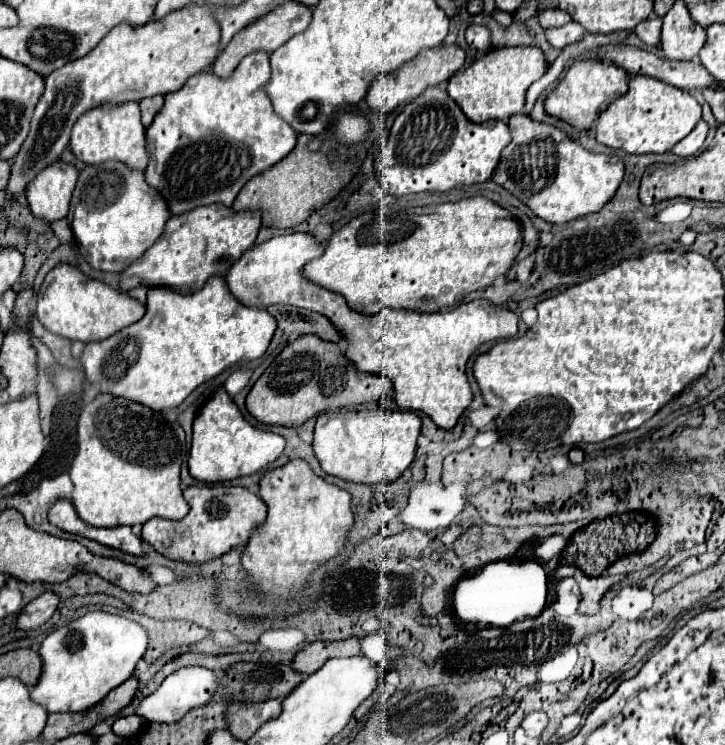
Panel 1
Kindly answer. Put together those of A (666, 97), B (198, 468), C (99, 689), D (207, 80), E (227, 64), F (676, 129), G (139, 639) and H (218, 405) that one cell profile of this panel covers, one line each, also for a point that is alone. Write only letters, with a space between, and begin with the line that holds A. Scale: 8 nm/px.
A F
B H
C G
D
E

